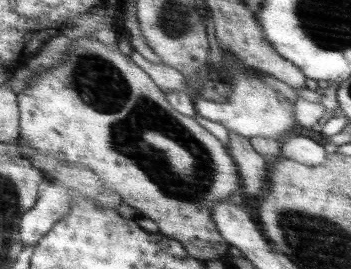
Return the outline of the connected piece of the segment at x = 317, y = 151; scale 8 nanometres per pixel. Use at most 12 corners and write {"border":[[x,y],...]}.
{"border":[[307,136],[281,142],[281,156],[311,166],[325,162],[324,144]]}

